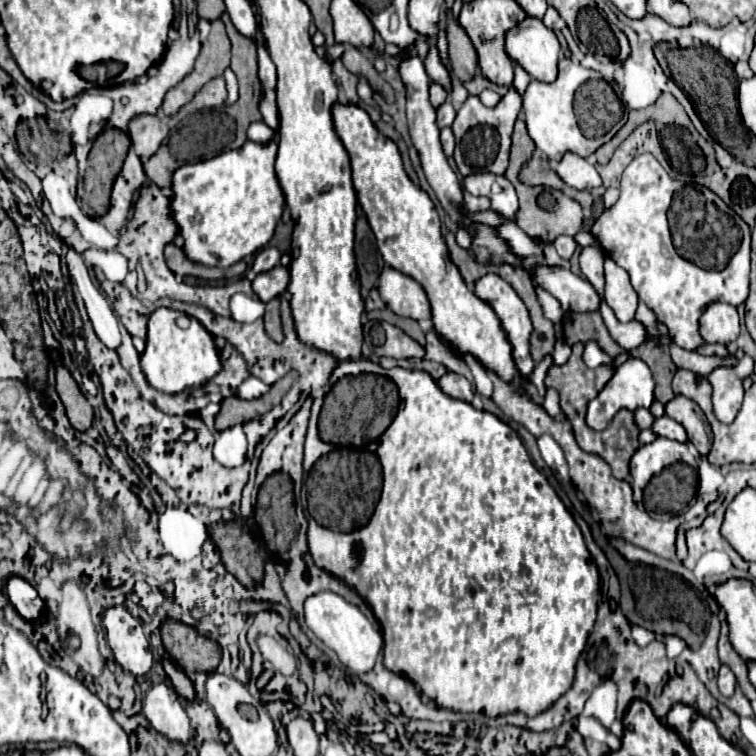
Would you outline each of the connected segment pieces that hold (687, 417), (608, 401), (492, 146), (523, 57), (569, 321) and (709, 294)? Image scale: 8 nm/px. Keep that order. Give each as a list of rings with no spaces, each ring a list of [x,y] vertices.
[[[676,396],[674,400],[670,400],[666,404],[666,416],[674,418],[676,422],[680,422],[686,432],[690,442],[696,446],[698,454],[706,456],[710,450],[710,436],[706,432],[706,422],[702,418],[702,412],[698,408],[698,404],[686,396]]]
[[[628,358],[622,366],[616,368],[614,376],[608,380],[608,384],[600,390],[600,394],[588,404],[588,414],[586,414],[586,424],[594,430],[604,430],[610,420],[616,416],[618,410],[628,408],[628,410],[636,410],[640,406],[650,408],[650,404],[654,402],[654,380],[652,380],[652,372],[650,368],[638,360],[638,358]]]
[[[510,88],[510,92],[500,100],[496,108],[486,108],[478,96],[470,96],[462,108],[456,114],[456,120],[452,124],[454,136],[456,136],[456,152],[454,160],[460,168],[460,174],[472,174],[472,172],[494,172],[504,174],[508,166],[508,152],[510,152],[510,136],[514,128],[514,120],[522,108],[522,98]]]
[[[536,18],[522,20],[506,34],[508,56],[540,82],[556,80],[558,50],[556,34]]]
[[[568,312],[564,316],[564,340],[574,346],[576,342],[586,342],[586,340],[594,340],[598,342],[598,346],[610,356],[616,358],[622,350],[620,346],[610,338],[600,312]]]
[[[640,154],[628,164],[622,174],[618,202],[602,212],[602,216],[592,226],[592,232],[600,238],[604,252],[628,272],[638,296],[656,314],[658,322],[668,328],[670,340],[684,350],[696,352],[706,344],[698,332],[698,320],[704,308],[714,300],[742,304],[748,298],[750,228],[746,224],[740,224],[742,246],[722,270],[704,270],[694,262],[684,260],[672,246],[672,236],[666,220],[666,212],[676,188],[680,190],[680,182],[672,180],[652,154]]]

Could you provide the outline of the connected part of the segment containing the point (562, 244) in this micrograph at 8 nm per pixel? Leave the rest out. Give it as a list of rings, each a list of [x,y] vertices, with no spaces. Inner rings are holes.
[[[558,236],[556,238],[556,250],[558,250],[560,258],[570,260],[572,254],[576,252],[576,248],[578,248],[578,244],[576,244],[576,240],[572,236]]]

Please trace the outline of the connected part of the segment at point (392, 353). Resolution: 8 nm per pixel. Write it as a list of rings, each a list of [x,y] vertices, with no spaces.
[[[378,322],[378,326],[384,332],[384,342],[380,346],[372,344],[372,350],[376,356],[390,356],[390,358],[424,358],[424,348],[414,342],[408,334],[398,330],[396,326],[388,322]]]

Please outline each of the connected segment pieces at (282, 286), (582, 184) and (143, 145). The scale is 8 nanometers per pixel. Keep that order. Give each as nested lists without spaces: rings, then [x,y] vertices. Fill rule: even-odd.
[[[274,266],[274,270],[258,274],[252,282],[252,288],[262,302],[270,302],[288,288],[288,282],[290,282],[288,270],[284,266]]]
[[[566,152],[556,166],[556,174],[576,190],[592,190],[602,184],[596,168],[574,152]]]
[[[144,114],[130,122],[128,134],[130,134],[132,146],[142,162],[146,162],[146,158],[150,158],[158,152],[158,146],[170,132],[168,122],[164,122],[164,120],[170,120],[170,118],[154,118],[150,114]]]

